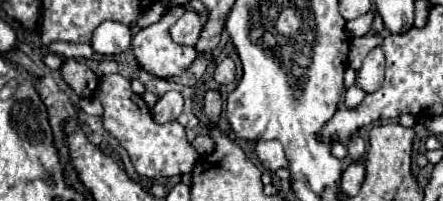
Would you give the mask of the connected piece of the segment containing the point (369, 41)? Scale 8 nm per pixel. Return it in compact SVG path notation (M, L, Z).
M363 35L363 37L357 37L351 41L351 51L349 51L349 65L357 71L361 67L361 61L363 57L377 45L383 43L383 37L379 35Z

